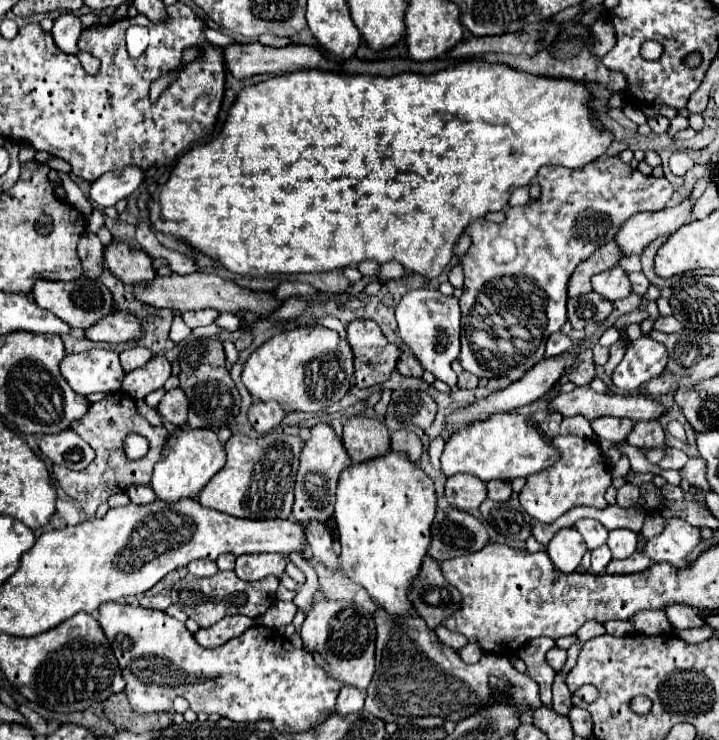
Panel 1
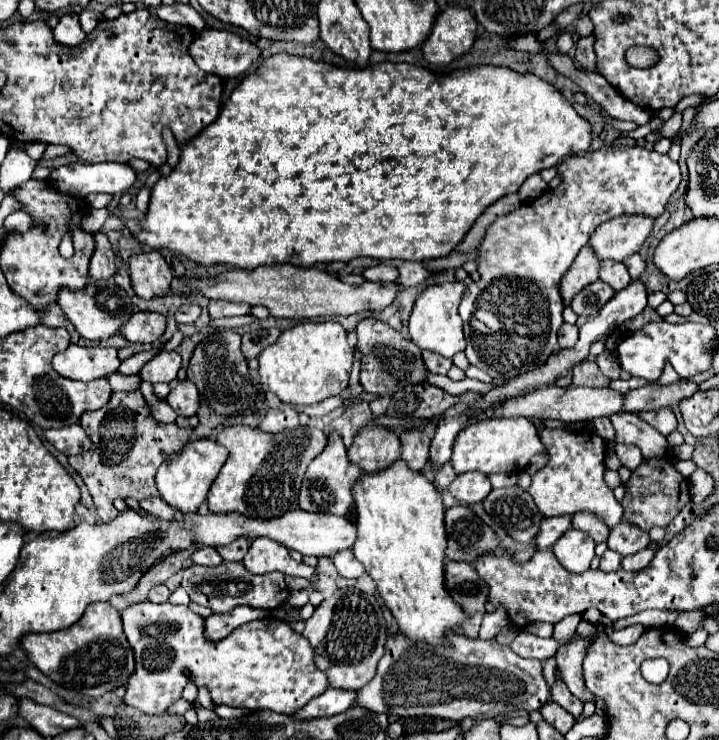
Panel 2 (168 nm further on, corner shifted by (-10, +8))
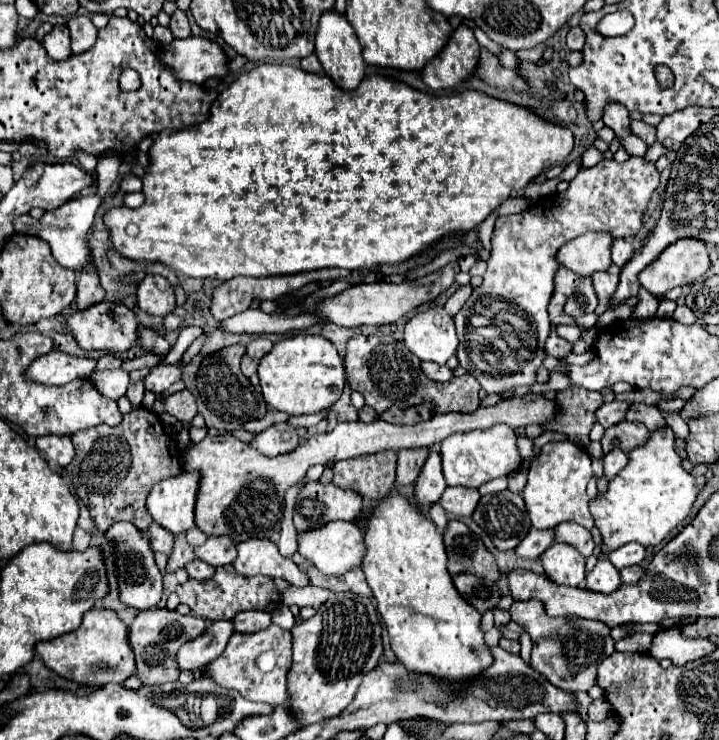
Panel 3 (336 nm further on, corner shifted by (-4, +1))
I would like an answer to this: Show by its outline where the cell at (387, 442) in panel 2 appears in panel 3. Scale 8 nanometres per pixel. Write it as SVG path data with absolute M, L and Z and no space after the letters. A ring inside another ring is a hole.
M395 451L361 455L333 465L333 483L371 499L385 497L395 485Z

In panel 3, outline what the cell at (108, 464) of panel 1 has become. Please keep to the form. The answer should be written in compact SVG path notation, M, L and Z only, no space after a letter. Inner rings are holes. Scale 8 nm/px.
M133 407L131 413L123 415L119 425L77 431L71 439L75 445L75 457L67 471L75 475L77 495L89 509L97 529L105 533L117 521L131 521L139 529L147 529L153 521L145 507L147 493L157 481L181 471L177 443L161 427L159 415L145 407Z

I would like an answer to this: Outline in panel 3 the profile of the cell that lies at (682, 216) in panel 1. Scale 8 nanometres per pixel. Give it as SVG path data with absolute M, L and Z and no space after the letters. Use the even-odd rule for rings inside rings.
M585 233L579 239L565 243L557 253L557 261L581 277L605 271L611 265L609 249L613 241L615 237L609 233Z

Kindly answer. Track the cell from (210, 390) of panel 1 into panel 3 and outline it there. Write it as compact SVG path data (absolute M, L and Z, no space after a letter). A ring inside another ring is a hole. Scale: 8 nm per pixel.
M245 345L225 347L221 351L207 355L201 361L201 367L197 371L197 391L203 403L207 405L207 409L217 413L217 417L221 417L223 421L235 423L239 427L251 419L257 419L267 407L265 401L255 395L255 387L249 383L249 379L239 369L239 361L243 353L245 353Z

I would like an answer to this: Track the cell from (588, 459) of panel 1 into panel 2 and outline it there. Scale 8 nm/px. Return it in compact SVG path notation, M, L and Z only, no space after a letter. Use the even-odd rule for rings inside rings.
M541 430L541 440L549 452L549 464L533 474L529 494L533 496L543 516L563 516L575 512L591 512L599 516L609 528L621 522L623 508L615 500L613 490L605 484L605 442L593 430L567 432L567 430Z

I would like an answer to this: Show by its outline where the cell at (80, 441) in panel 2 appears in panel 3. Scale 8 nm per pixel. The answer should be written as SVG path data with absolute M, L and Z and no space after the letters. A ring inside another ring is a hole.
M45 435L37 439L37 449L43 457L59 467L67 467L75 455L69 435Z

